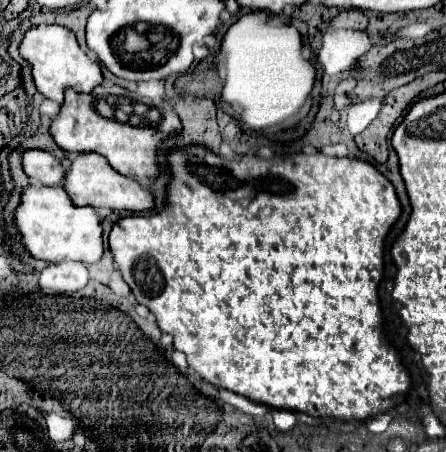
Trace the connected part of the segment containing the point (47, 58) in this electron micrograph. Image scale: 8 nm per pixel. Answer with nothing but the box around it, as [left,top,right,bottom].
[20,25,104,103]

